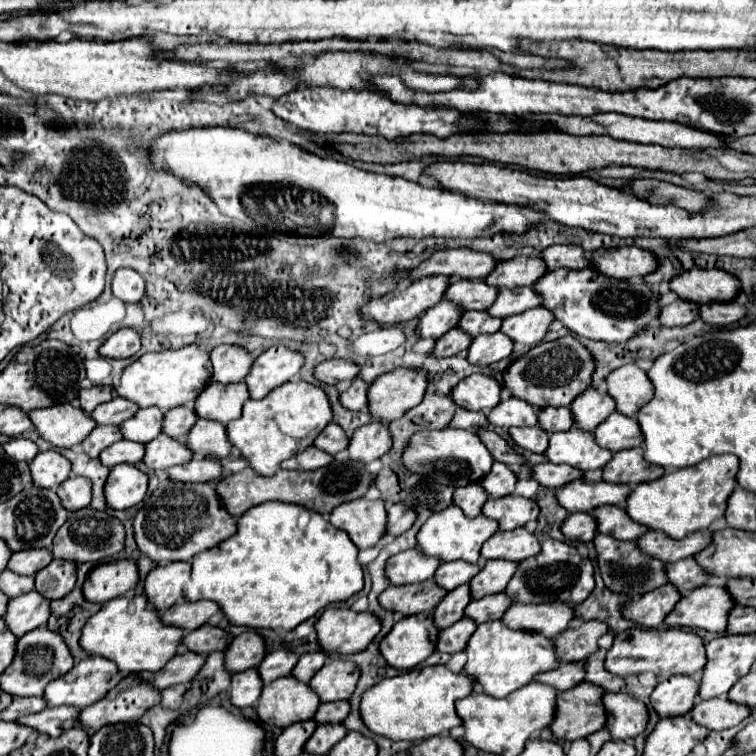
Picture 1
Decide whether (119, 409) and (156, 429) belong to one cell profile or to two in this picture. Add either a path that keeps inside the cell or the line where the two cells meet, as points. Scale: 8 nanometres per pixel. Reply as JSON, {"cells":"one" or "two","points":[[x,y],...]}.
{"cells":"two","points":[[120,426],[122,423],[124,423],[124,421],[127,421],[129,418],[132,418],[133,414],[136,414],[141,408]]}

